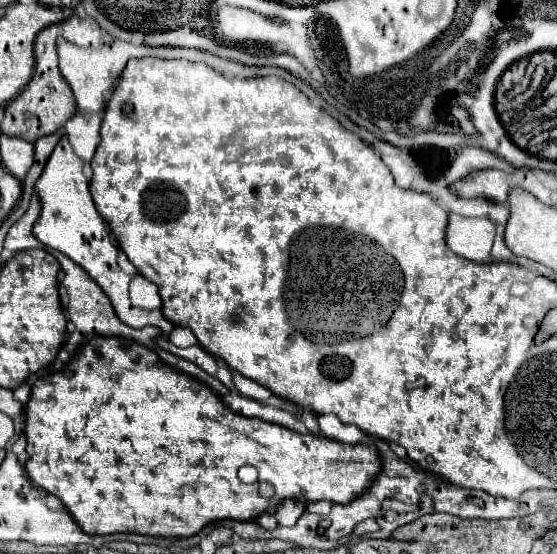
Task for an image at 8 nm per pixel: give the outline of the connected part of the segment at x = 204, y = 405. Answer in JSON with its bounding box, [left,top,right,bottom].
[25,336,381,538]

